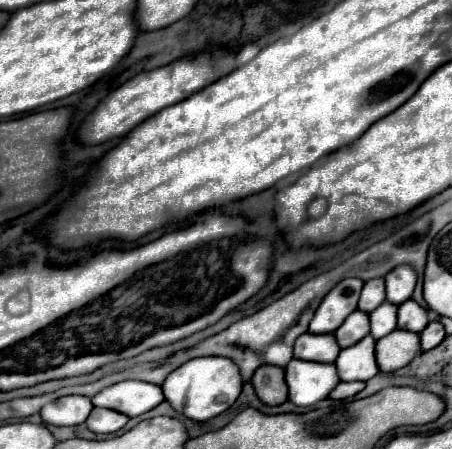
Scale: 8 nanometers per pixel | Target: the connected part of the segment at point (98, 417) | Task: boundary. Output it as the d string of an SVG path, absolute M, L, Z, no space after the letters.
M92 409L86 425L90 431L94 433L114 433L118 429L122 429L126 425L128 417L124 413L118 413L118 411L112 411L112 409Z

